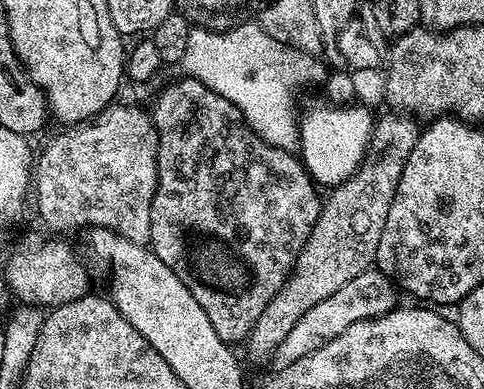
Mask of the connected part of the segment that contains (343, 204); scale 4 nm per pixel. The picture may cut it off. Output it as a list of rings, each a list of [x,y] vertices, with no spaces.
[[[387,110],[380,120],[378,117],[374,121],[371,143],[367,146],[367,155],[363,157],[363,163],[348,180],[334,185],[328,191],[331,192],[328,196],[326,193],[319,209],[319,218],[309,234],[305,246],[297,254],[295,264],[287,275],[287,280],[281,286],[281,290],[277,290],[277,294],[273,294],[269,306],[265,306],[265,310],[261,310],[261,318],[257,318],[257,322],[251,328],[251,335],[247,337],[245,347],[251,351],[253,359],[263,360],[263,362],[270,361],[277,346],[281,346],[281,342],[285,342],[289,330],[293,330],[293,326],[297,326],[297,318],[302,318],[311,307],[317,306],[317,302],[321,302],[321,298],[329,298],[329,294],[337,294],[337,290],[341,290],[341,286],[345,286],[345,282],[349,282],[349,278],[357,278],[357,274],[368,271],[375,264],[377,246],[381,243],[381,230],[385,230],[385,218],[389,218],[389,206],[393,206],[397,182],[401,182],[401,170],[409,158],[409,150],[413,150],[413,146],[417,146],[420,131],[421,124],[416,117],[398,110]]]

